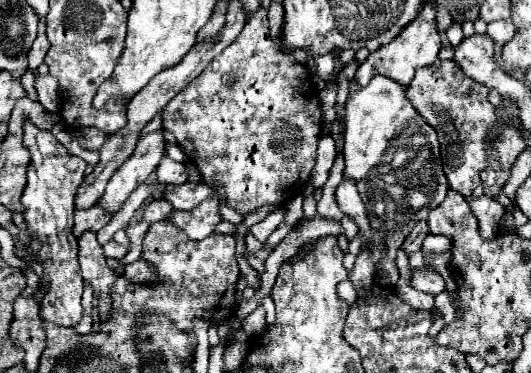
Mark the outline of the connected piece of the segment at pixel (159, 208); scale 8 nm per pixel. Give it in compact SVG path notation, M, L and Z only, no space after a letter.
M158 198L158 200L152 200L144 212L142 212L142 220L152 224L152 222L158 222L158 220L164 220L168 214L172 212L172 206L164 200L164 198Z

